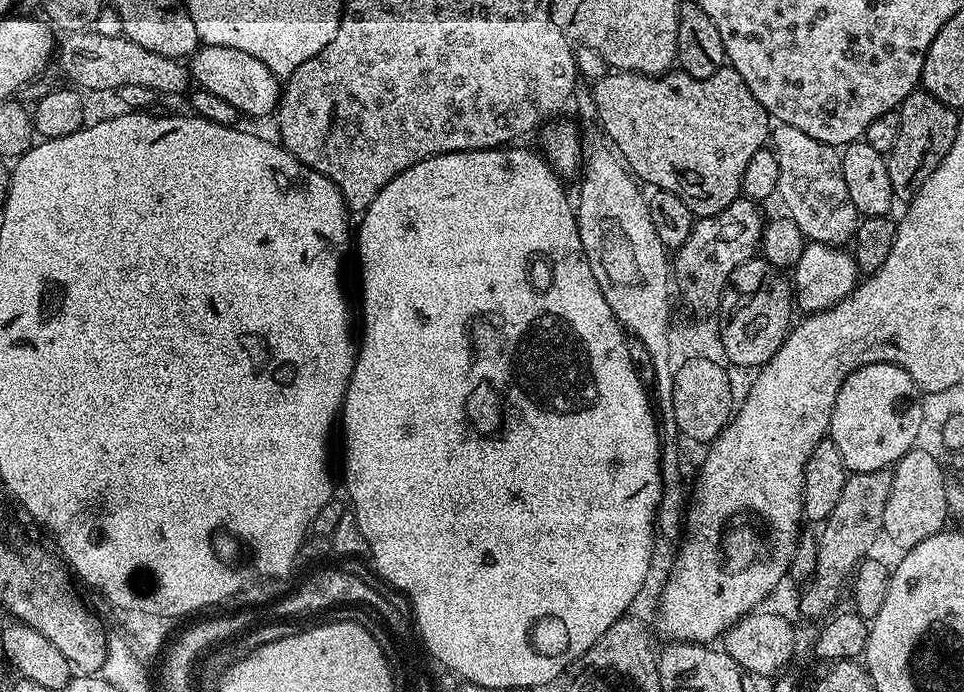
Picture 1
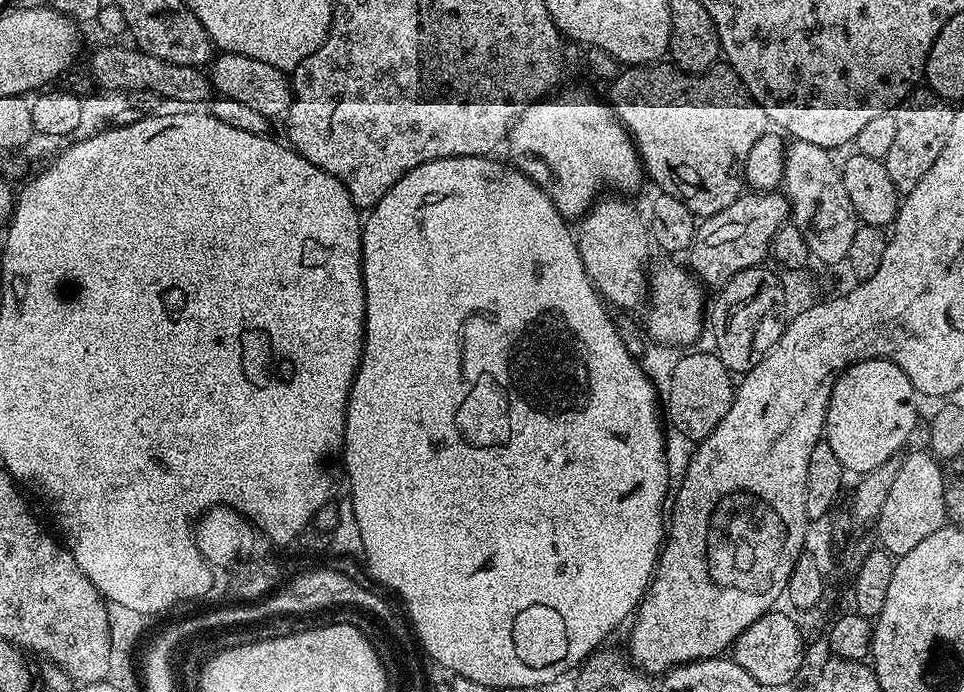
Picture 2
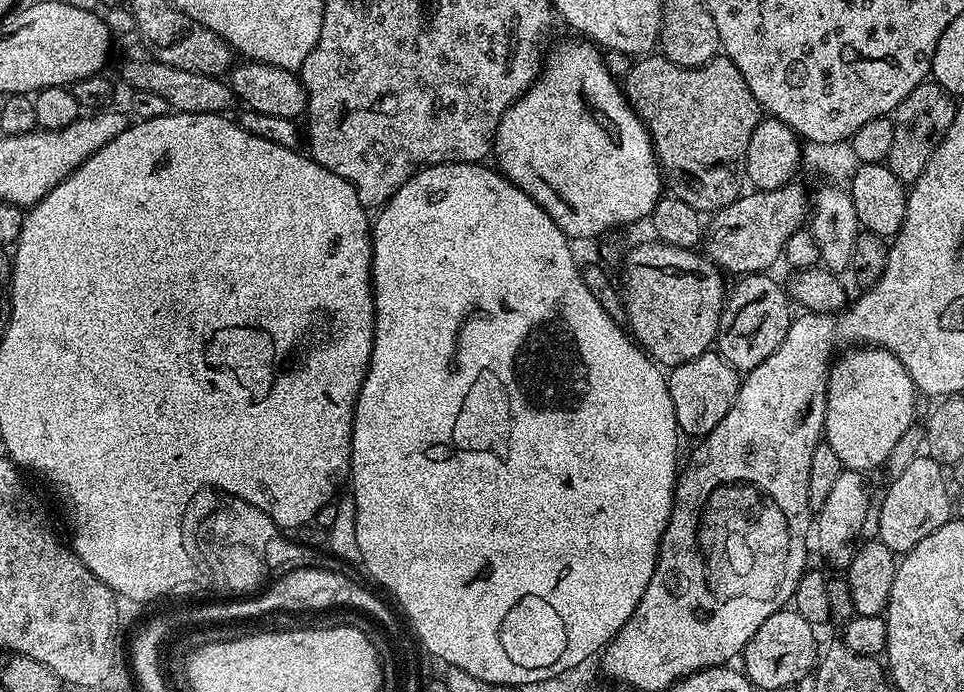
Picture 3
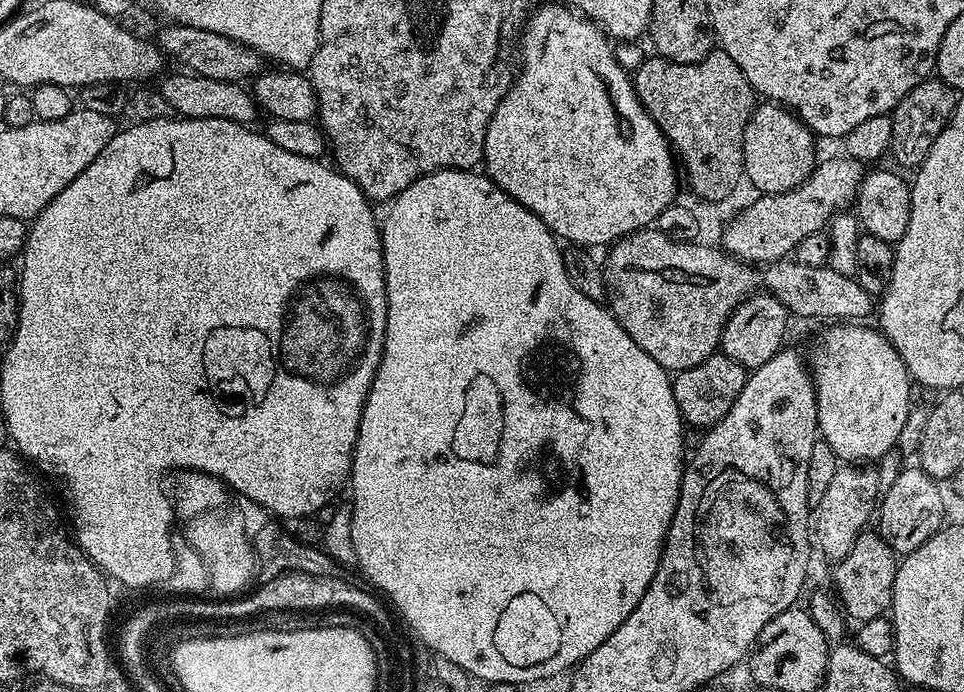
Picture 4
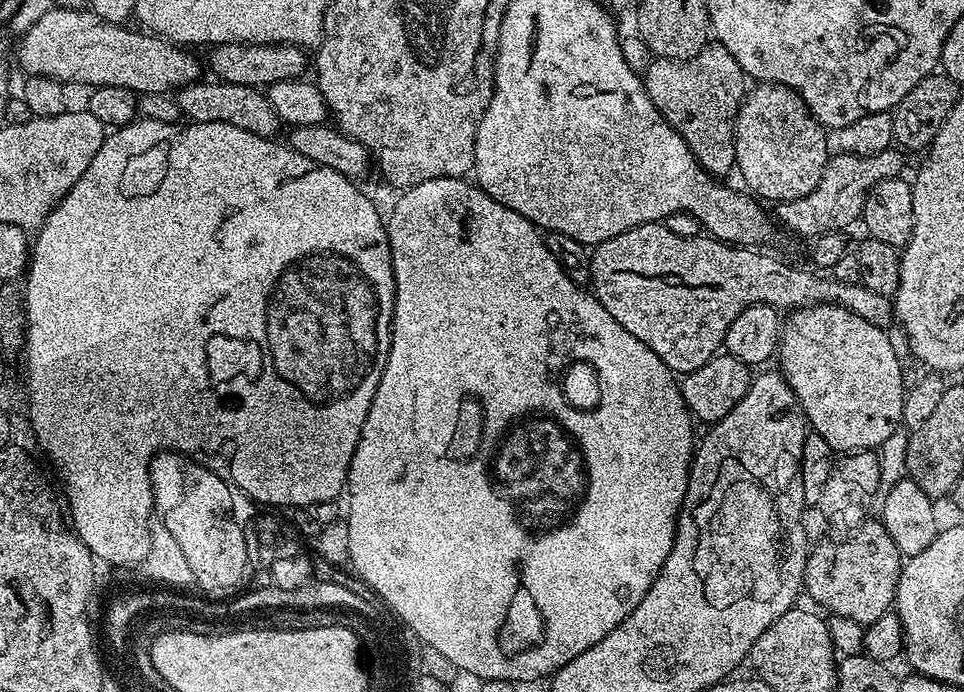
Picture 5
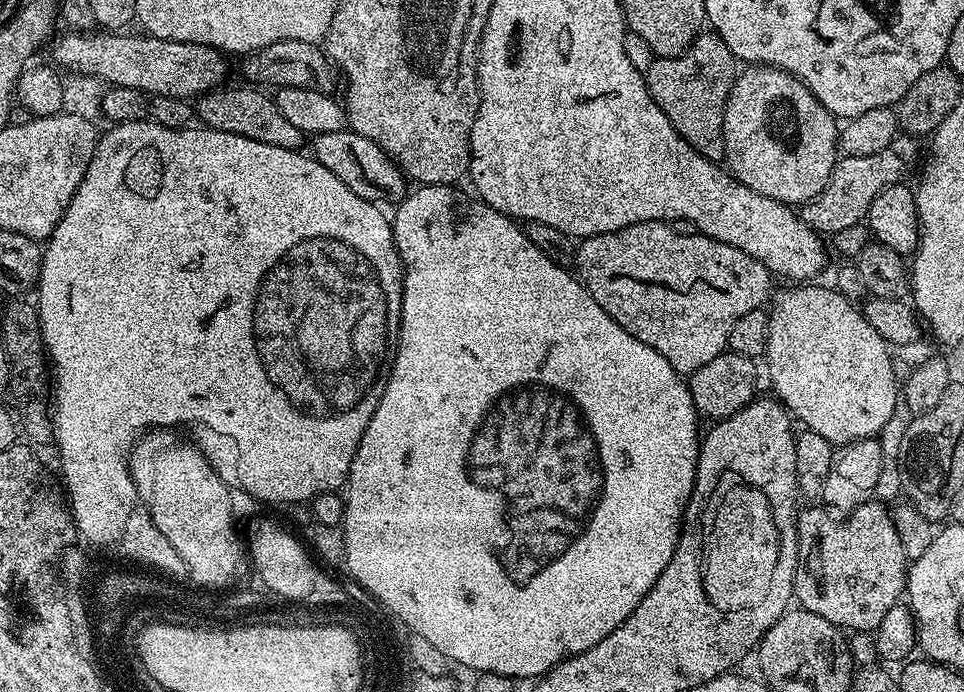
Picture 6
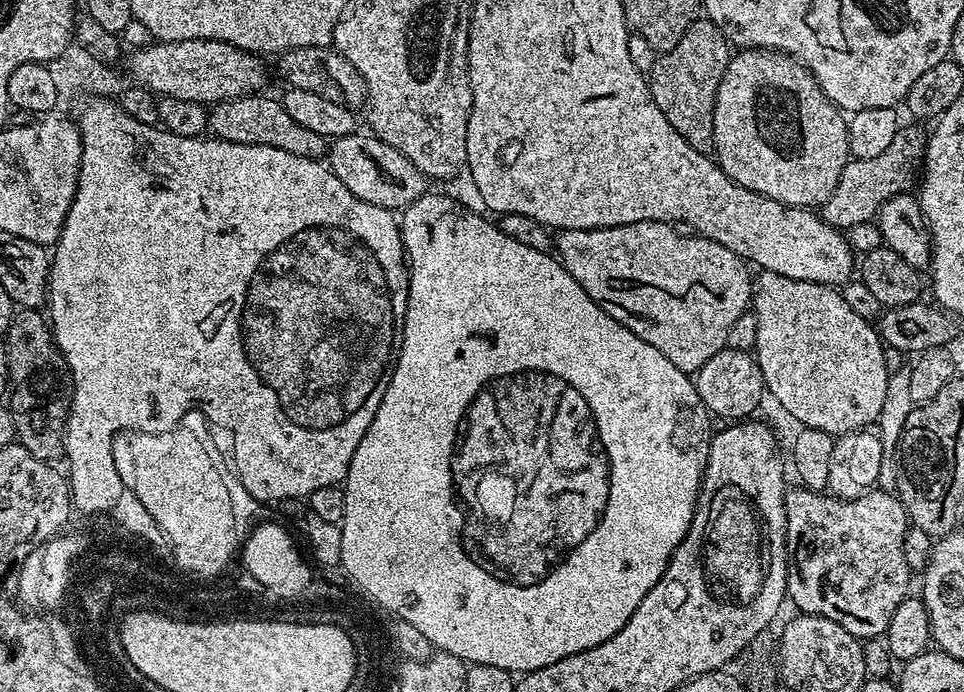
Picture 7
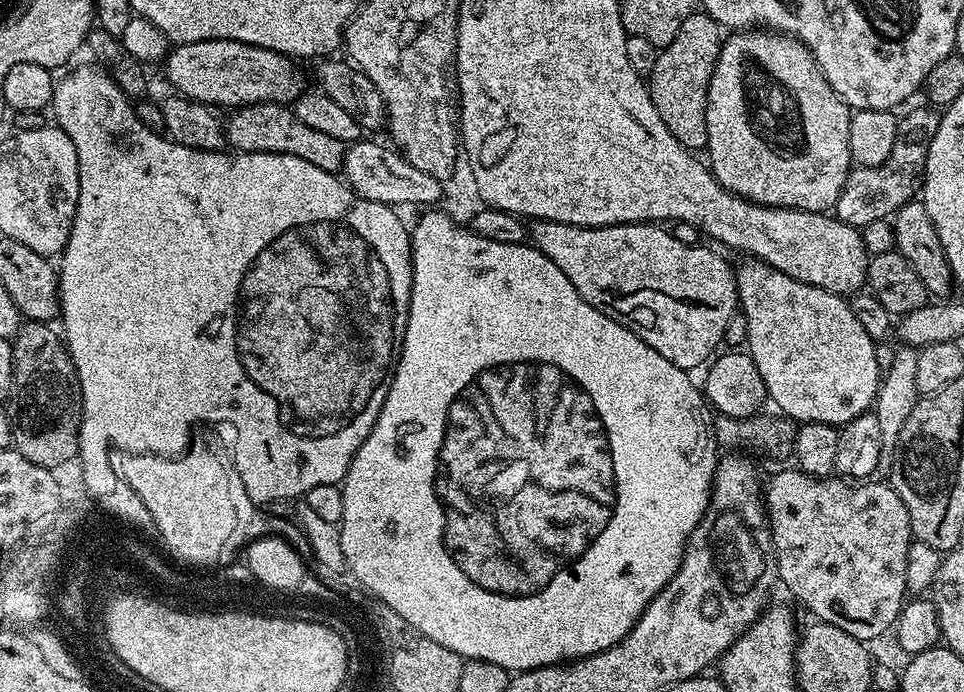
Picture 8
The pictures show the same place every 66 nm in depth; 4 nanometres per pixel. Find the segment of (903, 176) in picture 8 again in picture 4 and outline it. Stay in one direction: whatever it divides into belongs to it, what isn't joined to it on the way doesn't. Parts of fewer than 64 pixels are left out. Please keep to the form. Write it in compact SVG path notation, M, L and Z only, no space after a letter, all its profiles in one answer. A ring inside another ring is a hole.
M843 154L832 156L829 160L821 159L813 168L812 173L794 190L789 192L773 192L760 194L753 204L748 204L724 228L722 247L730 256L753 266L767 266L776 260L783 260L789 254L795 253L796 245L807 235L825 231L826 225L832 217L851 209L856 202L856 195L860 184L864 181L865 165L858 160L852 160Z

